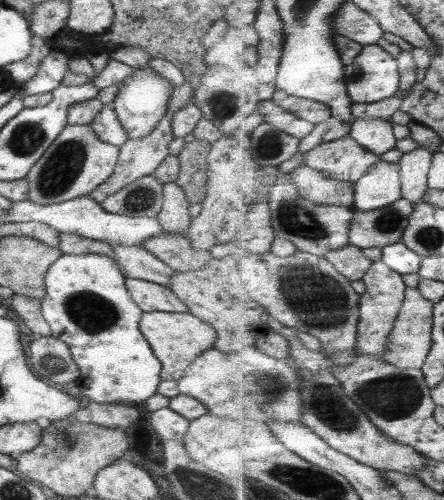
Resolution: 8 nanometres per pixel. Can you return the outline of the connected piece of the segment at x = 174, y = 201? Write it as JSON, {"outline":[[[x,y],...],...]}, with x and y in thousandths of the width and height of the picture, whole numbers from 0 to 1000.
{"outline":[[[399,364],[367,370],[365,416],[354,426],[354,440],[367,448],[372,466],[414,470],[432,442],[426,432],[428,402]]]}

